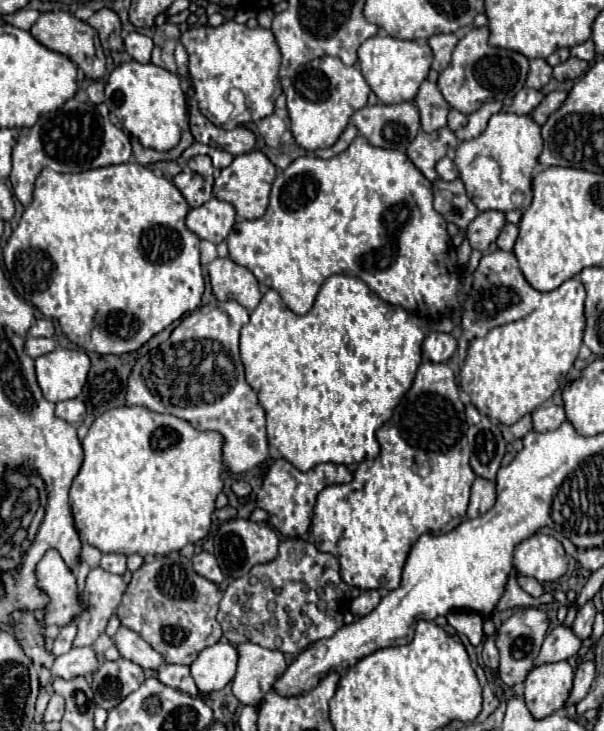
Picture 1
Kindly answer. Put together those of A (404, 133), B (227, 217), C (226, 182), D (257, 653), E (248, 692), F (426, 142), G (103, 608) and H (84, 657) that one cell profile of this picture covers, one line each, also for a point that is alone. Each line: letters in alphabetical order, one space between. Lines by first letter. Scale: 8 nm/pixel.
A
B
C
D E
F
G
H

